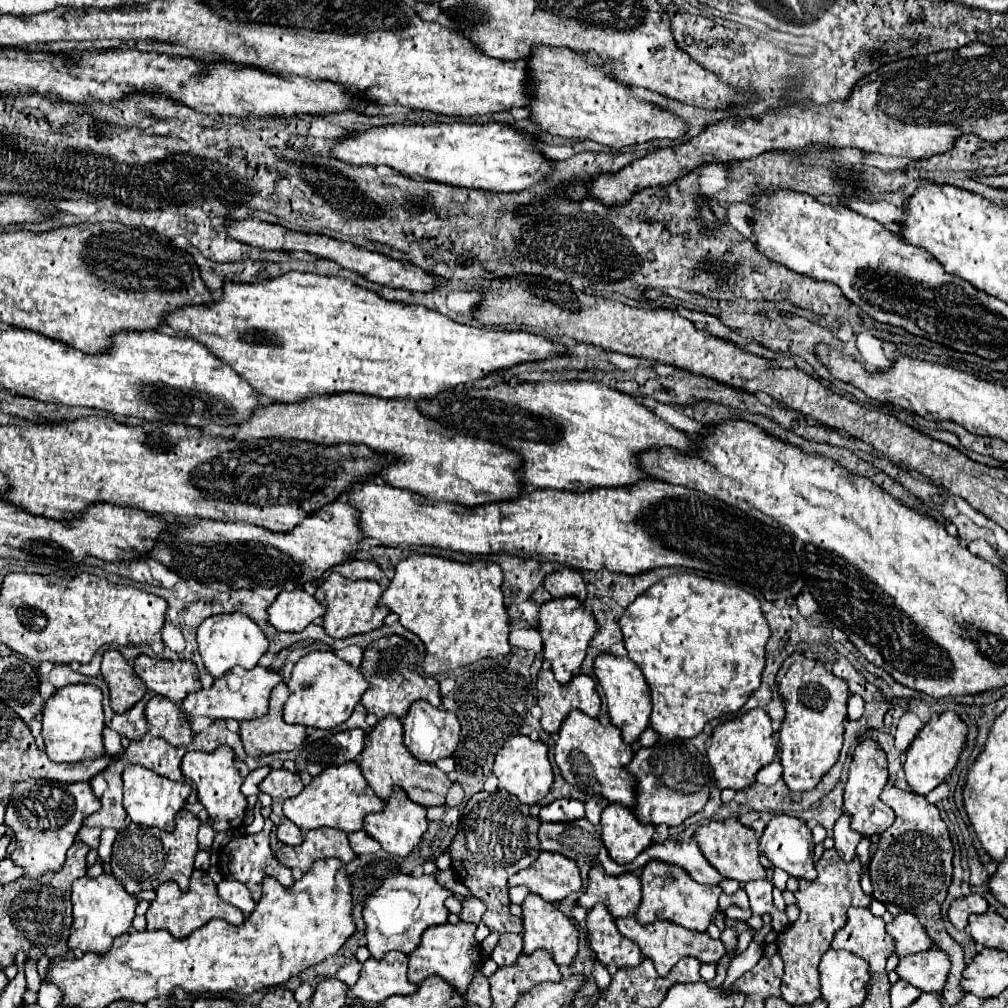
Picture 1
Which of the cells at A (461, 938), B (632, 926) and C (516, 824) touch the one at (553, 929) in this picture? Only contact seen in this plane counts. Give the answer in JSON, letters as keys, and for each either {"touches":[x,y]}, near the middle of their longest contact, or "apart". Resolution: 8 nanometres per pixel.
{"A":"apart","B":"apart","C":{"touches":[522,925]}}

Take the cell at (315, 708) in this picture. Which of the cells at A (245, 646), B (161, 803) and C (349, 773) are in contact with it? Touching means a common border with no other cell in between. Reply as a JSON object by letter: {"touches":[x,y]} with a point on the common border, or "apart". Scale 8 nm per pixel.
{"A":"apart","B":"apart","C":"apart"}

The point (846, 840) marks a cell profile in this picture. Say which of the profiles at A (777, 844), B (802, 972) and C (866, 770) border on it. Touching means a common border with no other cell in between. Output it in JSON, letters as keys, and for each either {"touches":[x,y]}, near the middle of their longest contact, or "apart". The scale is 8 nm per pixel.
{"A":"apart","B":{"touches":[841,857]},"C":{"touches":[851,826]}}

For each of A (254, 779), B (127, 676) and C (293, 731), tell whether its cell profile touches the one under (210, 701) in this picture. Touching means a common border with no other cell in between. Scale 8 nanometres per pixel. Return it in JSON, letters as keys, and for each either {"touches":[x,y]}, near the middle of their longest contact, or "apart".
{"A":"apart","B":"apart","C":{"touches":[266,708]}}

